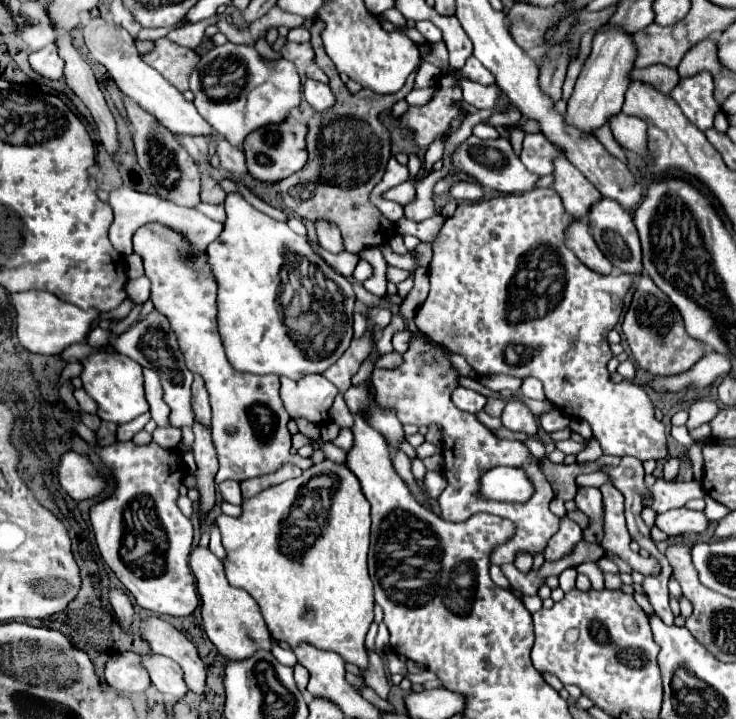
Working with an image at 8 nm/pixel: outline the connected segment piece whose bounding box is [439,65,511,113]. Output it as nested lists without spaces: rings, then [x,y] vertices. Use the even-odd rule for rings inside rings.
[[[447,65],[447,67],[439,67],[441,69],[441,75],[452,75],[457,79],[457,85],[461,87],[461,91],[463,91],[463,99],[469,103],[469,105],[473,105],[475,109],[493,109],[495,113],[499,111],[499,113],[505,113],[510,107],[511,104],[503,105],[503,107],[499,107],[497,105],[497,101],[499,101],[499,95],[501,95],[501,91],[499,91],[499,87],[497,85],[481,85],[481,83],[477,83],[477,81],[471,81],[469,77],[465,77],[465,75],[460,75],[459,70],[452,68]]]

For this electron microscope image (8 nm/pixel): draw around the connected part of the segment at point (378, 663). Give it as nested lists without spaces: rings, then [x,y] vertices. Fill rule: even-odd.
[[[369,651],[369,663],[371,663],[369,669],[361,671],[363,679],[381,699],[387,699],[389,691],[391,691],[391,685],[389,685],[389,679],[387,679],[387,673],[383,669],[383,661],[375,651]]]

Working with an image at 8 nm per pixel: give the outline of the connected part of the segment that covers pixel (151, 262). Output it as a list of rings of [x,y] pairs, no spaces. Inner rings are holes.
[[[147,223],[137,229],[133,249],[143,257],[145,275],[151,281],[151,301],[173,327],[187,369],[201,375],[205,381],[213,413],[211,439],[219,459],[215,483],[219,485],[225,479],[245,481],[249,477],[267,475],[277,471],[285,461],[295,463],[301,469],[309,469],[313,465],[311,459],[301,459],[299,455],[291,453],[291,435],[287,431],[289,413],[279,397],[279,377],[241,373],[231,367],[225,355],[225,347],[217,331],[217,281],[213,281],[205,251],[197,251],[195,267],[195,249],[189,245],[187,237],[159,223]],[[255,403],[273,413],[271,421],[259,421],[257,413],[251,409]]]

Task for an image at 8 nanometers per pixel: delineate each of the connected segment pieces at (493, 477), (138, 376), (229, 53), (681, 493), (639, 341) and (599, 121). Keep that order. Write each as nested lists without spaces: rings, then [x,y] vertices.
[[[495,467],[481,477],[479,493],[495,501],[527,501],[533,495],[533,485],[521,469]]]
[[[95,353],[87,359],[83,359],[81,381],[83,381],[83,389],[87,391],[87,395],[97,401],[97,405],[99,405],[97,413],[103,421],[123,425],[149,411],[149,403],[147,403],[145,391],[143,391],[143,367],[125,355]]]
[[[225,43],[201,55],[189,83],[199,115],[233,145],[241,145],[251,131],[267,123],[281,123],[301,103],[301,77],[295,65],[285,59],[267,61],[251,45]]]
[[[645,475],[645,485],[653,495],[653,509],[657,513],[665,513],[673,507],[683,507],[691,499],[703,499],[705,491],[697,481],[673,481],[665,483],[653,475]]]
[[[645,273],[639,279],[621,329],[637,365],[649,375],[679,375],[683,371],[689,371],[705,353],[705,345],[687,335],[683,327],[683,317],[677,307],[669,301],[669,297],[665,297],[665,293],[661,293],[661,289],[657,289],[657,285]]]
[[[607,29],[597,31],[593,37],[593,49],[589,59],[585,61],[585,67],[575,83],[575,93],[569,99],[569,107],[565,113],[565,119],[569,125],[593,133],[593,129],[605,125],[611,115],[621,111],[625,91],[629,87],[629,71],[633,69],[635,59],[635,45],[633,39],[621,31],[621,29]]]

